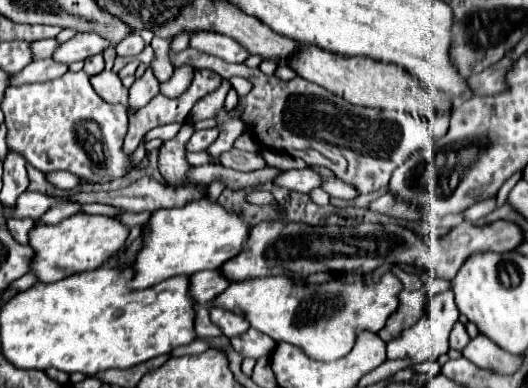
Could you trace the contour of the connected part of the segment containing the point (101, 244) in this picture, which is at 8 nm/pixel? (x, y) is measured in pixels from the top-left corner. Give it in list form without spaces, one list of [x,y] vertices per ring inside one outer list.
[[[82,212],[54,226],[36,224],[28,234],[28,244],[34,250],[34,256],[30,260],[30,272],[40,282],[56,282],[76,272],[96,270],[104,266],[124,246],[128,232],[130,230],[126,226],[110,220],[108,216],[90,216]]]

